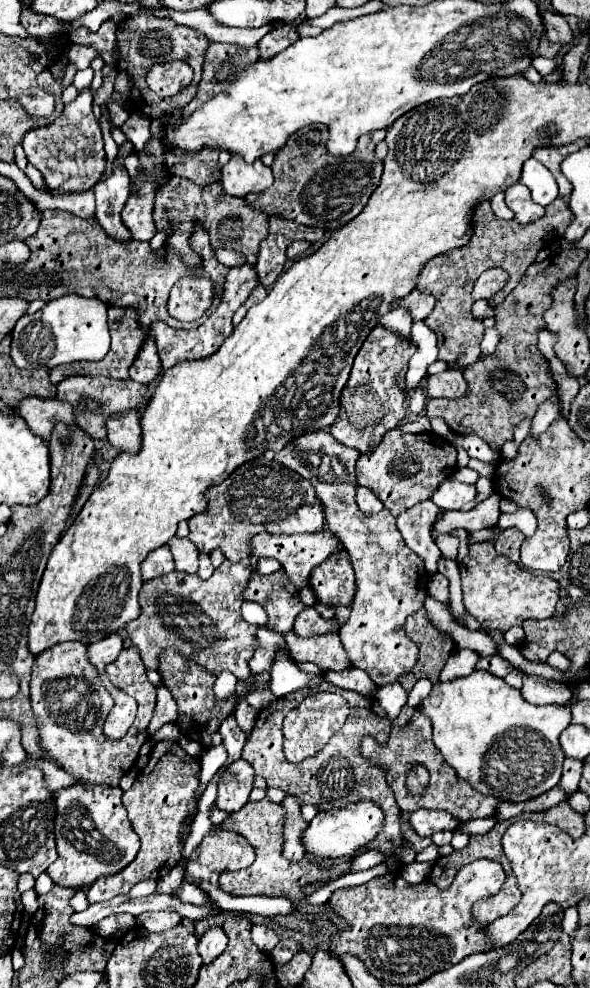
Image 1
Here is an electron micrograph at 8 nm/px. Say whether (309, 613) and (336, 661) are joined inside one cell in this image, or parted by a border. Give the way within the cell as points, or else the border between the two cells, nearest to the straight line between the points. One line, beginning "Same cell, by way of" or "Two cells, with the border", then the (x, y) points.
Two cells, with the border (293, 630), (298, 635), (304, 637), (309, 637), (312, 635), (323, 635), (328, 631), (337, 630)

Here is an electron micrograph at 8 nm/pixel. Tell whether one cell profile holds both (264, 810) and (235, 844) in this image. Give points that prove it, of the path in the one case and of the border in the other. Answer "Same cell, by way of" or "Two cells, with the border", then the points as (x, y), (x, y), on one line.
Two cells, with the border (219, 826), (221, 830), (239, 833), (255, 849), (255, 859), (249, 867), (234, 872), (226, 871), (219, 876)

